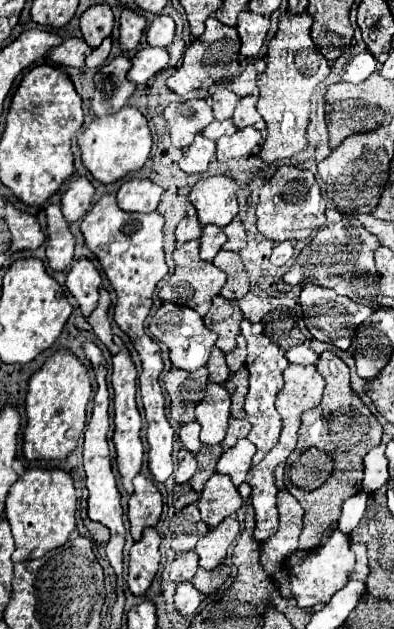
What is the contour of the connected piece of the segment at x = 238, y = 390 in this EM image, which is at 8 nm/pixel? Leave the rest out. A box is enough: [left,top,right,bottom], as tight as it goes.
[223,368,249,418]

